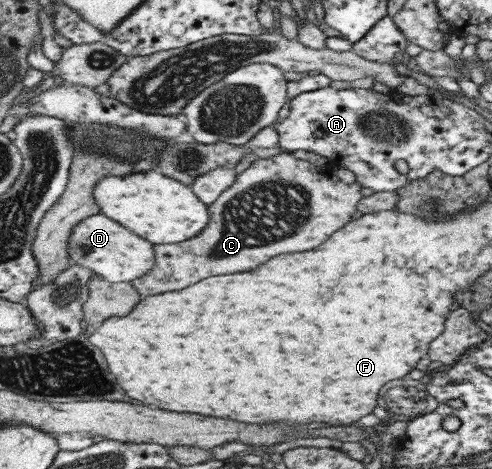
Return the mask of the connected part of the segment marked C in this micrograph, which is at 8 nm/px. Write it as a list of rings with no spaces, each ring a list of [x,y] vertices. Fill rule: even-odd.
[[[291,152],[272,158],[256,159],[237,176],[234,186],[230,186],[209,206],[211,222],[208,226],[198,236],[184,243],[157,244],[156,266],[132,283],[143,297],[154,296],[154,294],[188,288],[210,276],[254,270],[278,254],[318,248],[351,221],[352,214],[357,210],[357,204],[364,198],[362,188],[364,187],[357,181],[352,184],[345,183],[336,172],[330,173],[323,168],[316,169],[308,160],[297,160]]]

